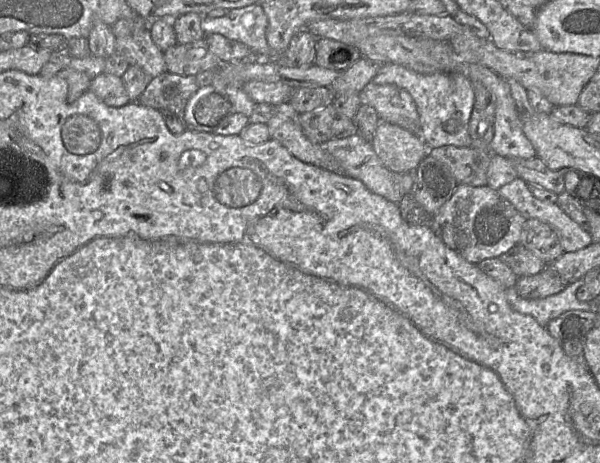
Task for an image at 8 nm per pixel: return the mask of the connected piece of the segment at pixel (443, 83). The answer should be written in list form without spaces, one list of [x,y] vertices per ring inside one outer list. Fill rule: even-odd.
[[[384,64],[371,82],[378,85],[395,85],[406,90],[411,95],[420,117],[424,142],[429,149],[447,145],[456,147],[469,147],[472,145],[468,127],[475,96],[470,80],[463,74],[420,74],[401,65]],[[450,118],[459,119],[461,122],[461,128],[457,133],[452,134],[444,130],[444,124]]]

